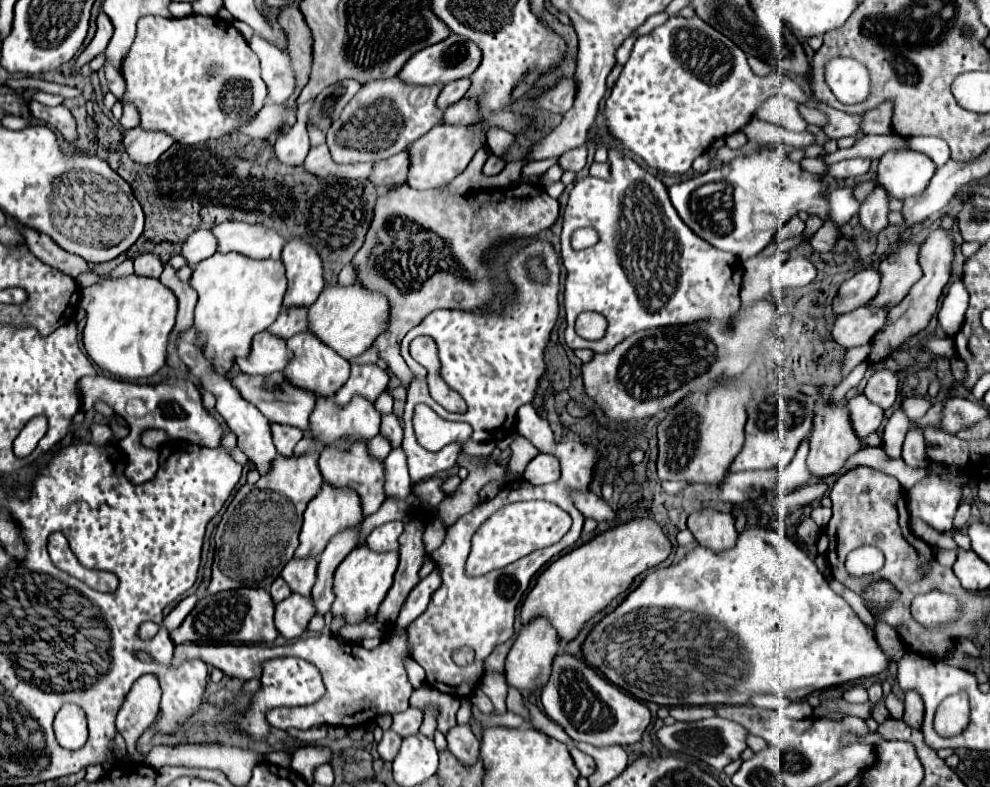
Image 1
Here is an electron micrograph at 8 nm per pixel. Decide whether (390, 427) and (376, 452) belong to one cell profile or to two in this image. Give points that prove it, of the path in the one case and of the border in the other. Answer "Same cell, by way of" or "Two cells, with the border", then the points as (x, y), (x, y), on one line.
Two cells, with the border (379, 433), (383, 436), (383, 439), (387, 439), (387, 441), (390, 443), (391, 449)

